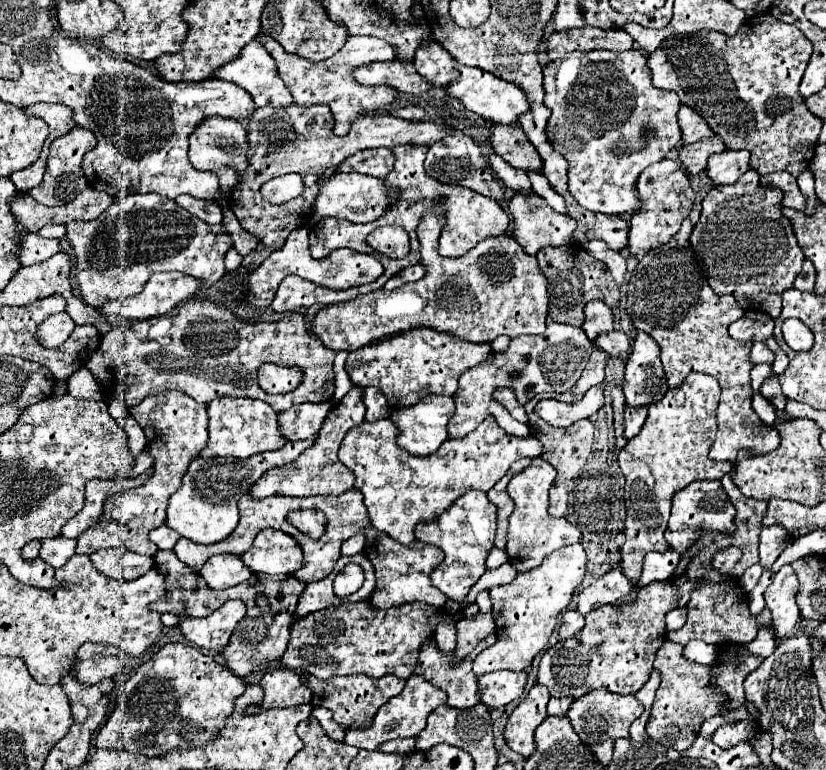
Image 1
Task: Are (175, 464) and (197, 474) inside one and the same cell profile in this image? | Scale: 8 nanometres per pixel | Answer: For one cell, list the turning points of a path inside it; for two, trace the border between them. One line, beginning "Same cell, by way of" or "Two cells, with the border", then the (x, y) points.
Two cells, with the border (165, 524), (170, 497), (182, 486), (183, 478), (188, 472), (191, 462), (200, 456)

